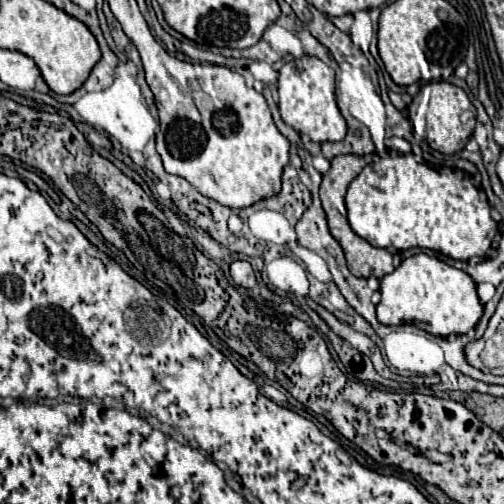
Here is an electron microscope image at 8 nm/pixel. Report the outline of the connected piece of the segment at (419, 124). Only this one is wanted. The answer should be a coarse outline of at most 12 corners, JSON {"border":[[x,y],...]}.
{"border":[[424,84],[408,107],[435,151],[461,151],[476,125],[467,93]]}

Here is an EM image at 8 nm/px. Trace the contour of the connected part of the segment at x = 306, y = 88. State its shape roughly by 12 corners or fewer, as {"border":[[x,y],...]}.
{"border":[[311,55],[279,69],[279,111],[315,143],[343,141],[335,71]]}

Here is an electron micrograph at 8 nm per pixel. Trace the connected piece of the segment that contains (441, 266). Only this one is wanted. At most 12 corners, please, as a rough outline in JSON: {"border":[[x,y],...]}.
{"border":[[433,255],[381,279],[377,319],[447,337],[483,315],[473,279]]}

